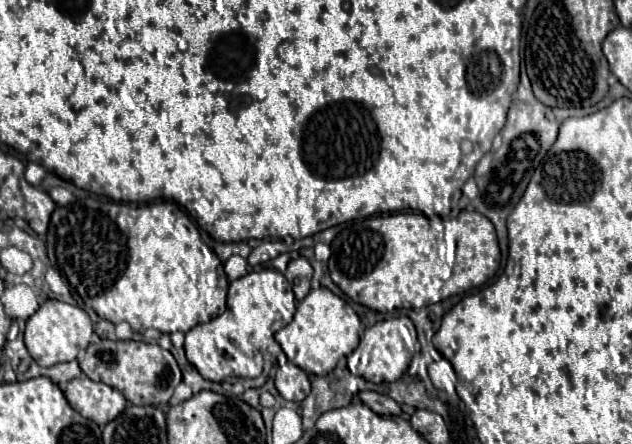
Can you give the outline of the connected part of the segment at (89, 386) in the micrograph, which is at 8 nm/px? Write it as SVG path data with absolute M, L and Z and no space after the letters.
M75 378L69 382L65 390L67 402L77 410L81 416L105 426L113 418L117 418L125 406L125 396L103 382L93 382L89 378Z

